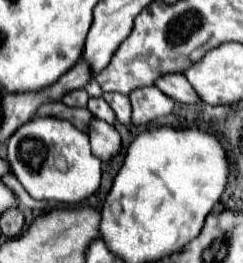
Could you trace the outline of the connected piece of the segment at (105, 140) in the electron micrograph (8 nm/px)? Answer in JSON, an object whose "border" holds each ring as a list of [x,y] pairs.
{"border":[[[94,119],[90,123],[90,141],[92,141],[92,155],[98,157],[102,161],[102,165],[106,167],[112,157],[116,157],[122,149],[122,137],[116,131],[114,125]]]}

